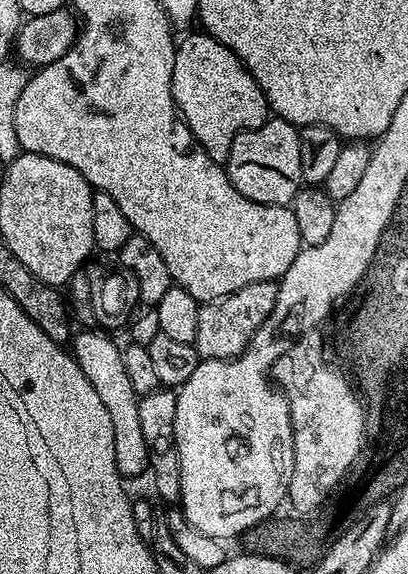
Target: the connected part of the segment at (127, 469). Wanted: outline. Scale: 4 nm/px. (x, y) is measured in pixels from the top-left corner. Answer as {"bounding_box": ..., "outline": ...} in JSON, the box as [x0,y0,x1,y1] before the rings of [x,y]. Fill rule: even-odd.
{"bounding_box":[71,329,150,477],"outline":[[[94,329],[78,331],[71,341],[71,354],[109,412],[113,424],[114,464],[120,477],[143,475],[150,469],[148,445],[142,435],[139,399],[125,369],[123,351],[106,333]]]}

